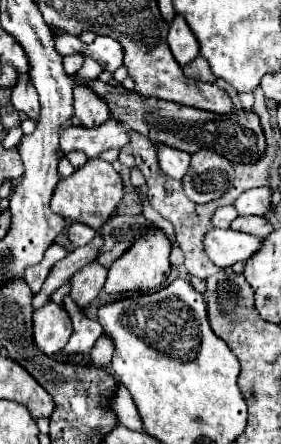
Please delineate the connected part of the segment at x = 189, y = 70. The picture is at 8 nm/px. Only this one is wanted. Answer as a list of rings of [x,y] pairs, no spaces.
[[[196,57],[190,65],[186,65],[184,75],[190,79],[196,79],[196,81],[208,81],[208,83],[216,81],[216,75],[210,71],[208,61],[204,57]]]

